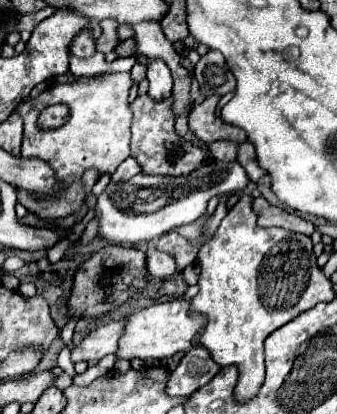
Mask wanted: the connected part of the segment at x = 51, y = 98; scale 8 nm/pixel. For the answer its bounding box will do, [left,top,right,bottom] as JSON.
[18,73,132,218]

